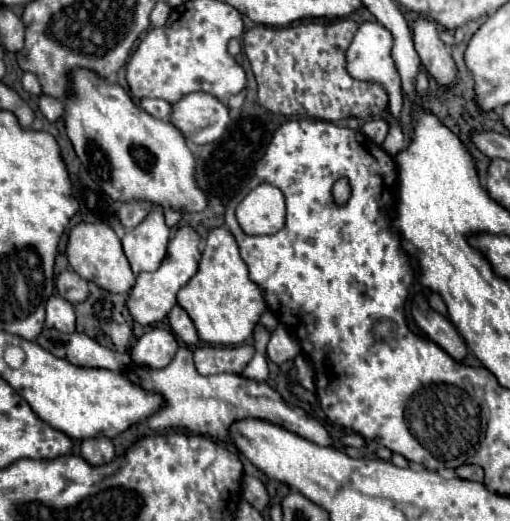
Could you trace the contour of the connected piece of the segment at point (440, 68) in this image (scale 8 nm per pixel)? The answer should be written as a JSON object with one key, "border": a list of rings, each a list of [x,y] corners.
{"border":[[[428,18],[414,22],[414,48],[420,56],[422,66],[430,72],[440,88],[452,88],[458,82],[458,68],[448,46],[438,38],[436,24]]]}

